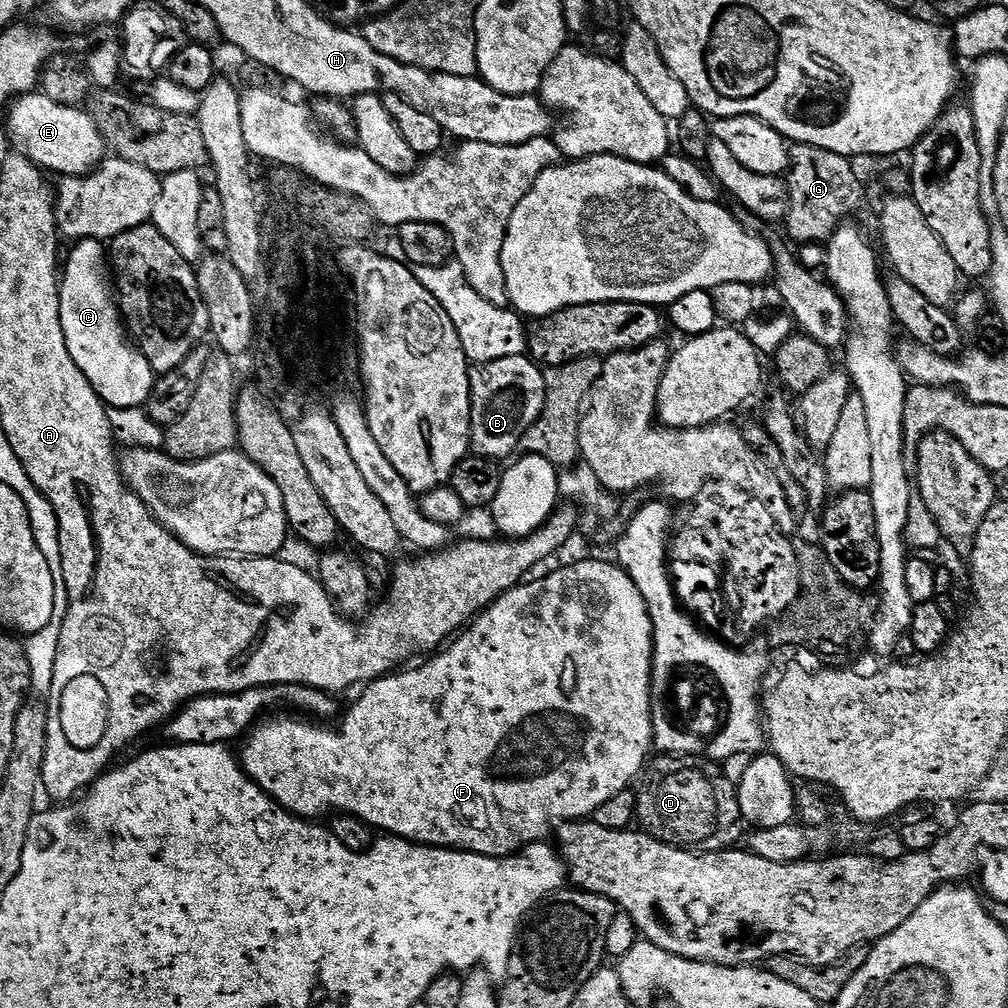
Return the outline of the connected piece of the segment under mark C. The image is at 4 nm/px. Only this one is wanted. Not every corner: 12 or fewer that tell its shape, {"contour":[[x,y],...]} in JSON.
{"contour":[[99,240],[63,261],[70,358],[111,408],[139,408],[154,373],[130,343]]}

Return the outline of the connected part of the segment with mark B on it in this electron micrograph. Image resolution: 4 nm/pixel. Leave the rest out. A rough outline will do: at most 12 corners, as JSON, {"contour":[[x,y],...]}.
{"contour":[[531,356],[475,365],[471,451],[504,462],[539,418]]}

